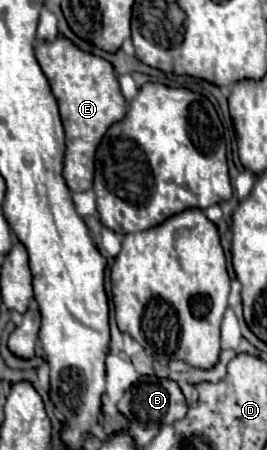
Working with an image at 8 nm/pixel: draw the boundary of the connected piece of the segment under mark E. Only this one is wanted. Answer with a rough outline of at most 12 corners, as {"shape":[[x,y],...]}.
{"shape":[[69,38],[35,54],[65,128],[63,178],[93,184],[97,144],[125,116],[113,66]]}

